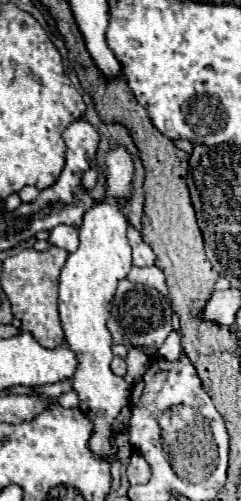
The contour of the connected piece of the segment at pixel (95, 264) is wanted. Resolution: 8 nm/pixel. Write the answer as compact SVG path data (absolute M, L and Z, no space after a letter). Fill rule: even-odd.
M112 144L104 156L104 170L104 198L86 210L82 224L78 226L80 246L68 256L60 274L60 320L66 342L76 352L80 362L80 368L72 378L72 386L80 398L80 410L84 410L84 414L90 416L94 422L90 448L96 456L112 460L116 456L112 420L120 414L122 406L128 404L132 392L132 386L126 384L124 378L114 376L110 370L114 354L110 332L106 330L106 320L116 286L122 278L128 276L132 268L132 254L126 236L130 222L128 214L124 214L126 202L132 198L134 180L134 162L130 152L120 144Z

